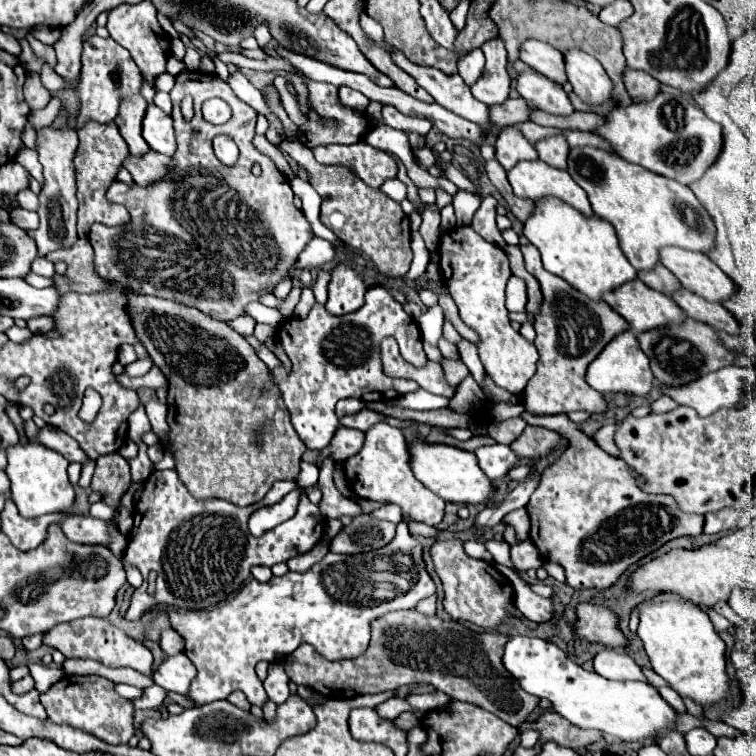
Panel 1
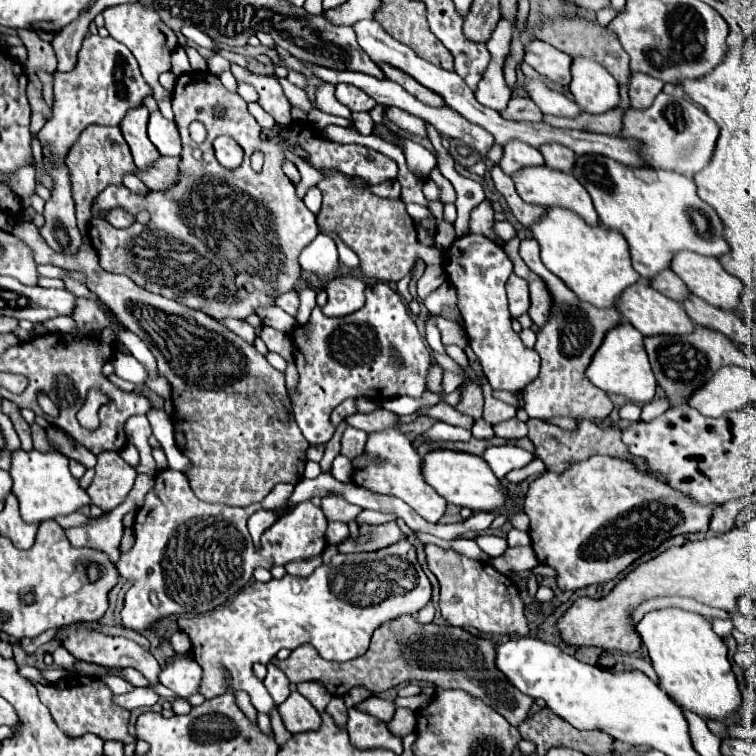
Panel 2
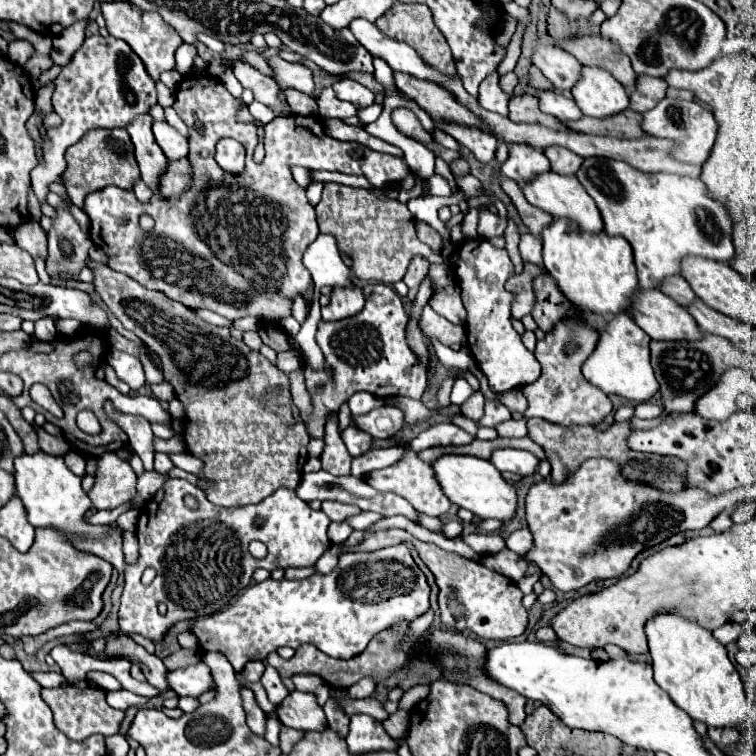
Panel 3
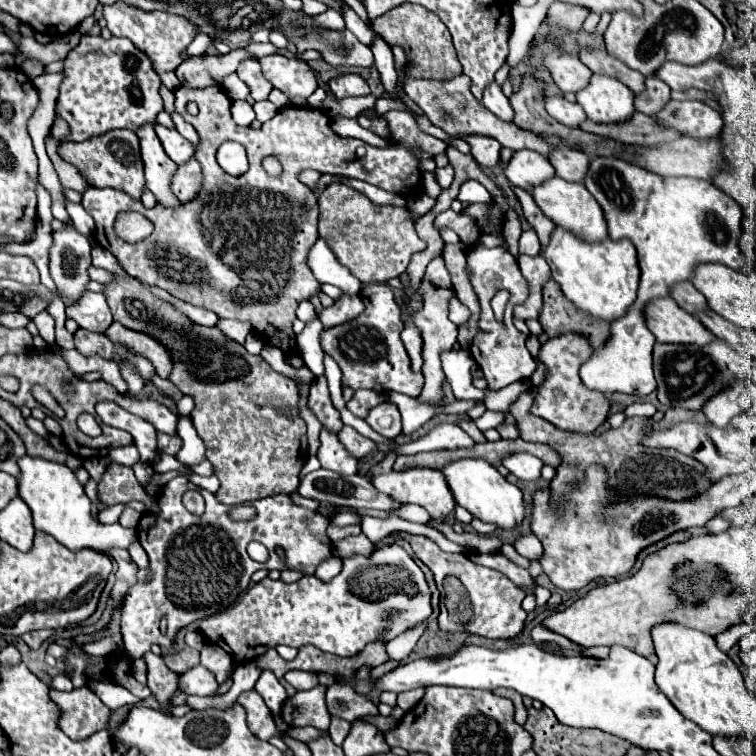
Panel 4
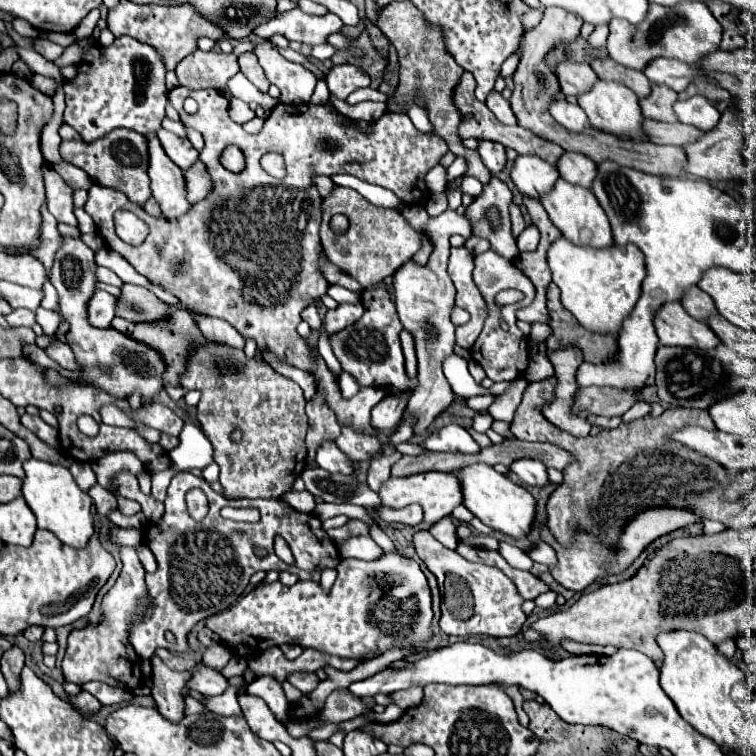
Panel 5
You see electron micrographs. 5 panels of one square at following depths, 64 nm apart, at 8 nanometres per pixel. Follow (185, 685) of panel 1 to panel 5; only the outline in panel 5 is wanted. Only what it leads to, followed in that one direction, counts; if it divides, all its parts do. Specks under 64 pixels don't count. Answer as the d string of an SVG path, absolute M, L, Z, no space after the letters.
M198 668L192 676L192 680L188 680L188 688L198 690L204 696L218 696L230 688L230 682L216 670Z

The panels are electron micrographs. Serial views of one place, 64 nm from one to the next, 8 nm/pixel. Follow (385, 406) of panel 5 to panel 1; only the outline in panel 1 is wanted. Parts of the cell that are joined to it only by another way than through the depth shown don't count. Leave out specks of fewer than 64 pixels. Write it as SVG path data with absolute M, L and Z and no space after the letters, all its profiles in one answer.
M362 408L358 414L344 416L344 418L340 420L340 424L342 424L342 426L346 426L346 428L356 428L356 430L366 432L368 428L372 428L372 424L378 424L380 420L386 420L386 416L384 416L384 414L380 414L380 412L374 412L374 410Z

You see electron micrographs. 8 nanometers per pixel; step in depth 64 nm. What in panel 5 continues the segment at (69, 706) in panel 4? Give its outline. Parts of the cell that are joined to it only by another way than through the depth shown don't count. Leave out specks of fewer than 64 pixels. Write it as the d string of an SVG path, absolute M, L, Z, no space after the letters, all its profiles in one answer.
M82 690L78 696L72 696L72 704L76 704L80 712L96 712L96 710L102 706L102 704L100 704L90 692L86 692L86 690Z

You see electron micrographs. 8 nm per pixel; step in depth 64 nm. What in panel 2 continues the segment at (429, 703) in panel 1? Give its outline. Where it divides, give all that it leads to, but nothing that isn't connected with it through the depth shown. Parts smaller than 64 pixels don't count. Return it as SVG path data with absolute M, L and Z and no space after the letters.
M410 696L410 698L396 698L394 704L396 704L396 706L410 708L410 710L418 710L418 708L422 708L424 704L428 704L428 700L432 700L432 696Z

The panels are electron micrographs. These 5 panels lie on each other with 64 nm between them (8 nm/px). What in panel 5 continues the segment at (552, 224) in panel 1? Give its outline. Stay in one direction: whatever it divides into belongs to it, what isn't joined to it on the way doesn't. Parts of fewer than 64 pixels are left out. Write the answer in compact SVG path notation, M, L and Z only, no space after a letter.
M562 236L548 250L548 266L552 270L552 282L562 292L564 308L574 314L580 326L592 334L620 334L622 322L632 314L632 308L640 298L646 276L644 254L634 244L590 248L576 246Z

